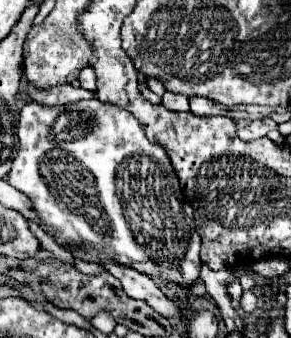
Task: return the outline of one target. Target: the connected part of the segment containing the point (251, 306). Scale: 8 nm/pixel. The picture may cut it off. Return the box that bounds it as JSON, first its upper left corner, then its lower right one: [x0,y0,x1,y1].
[241,290,257,314]

